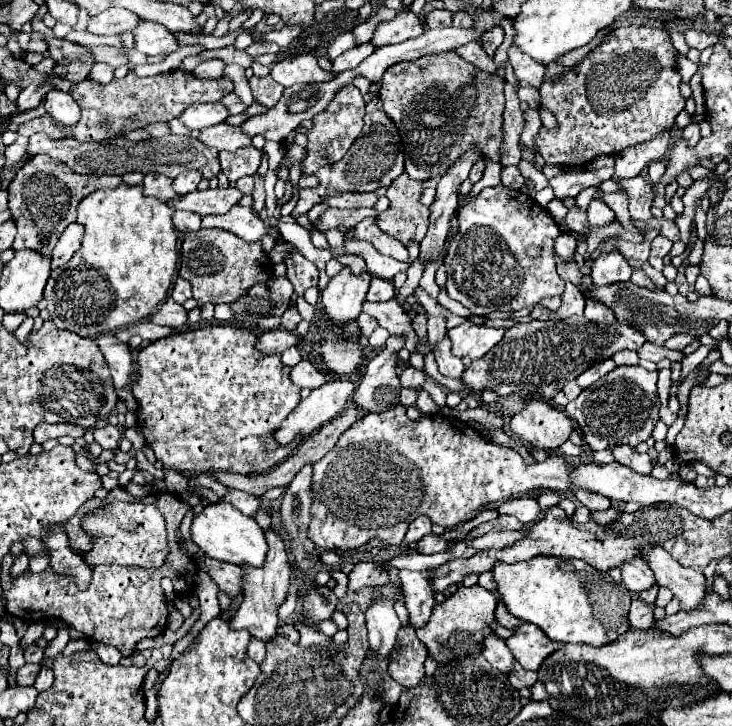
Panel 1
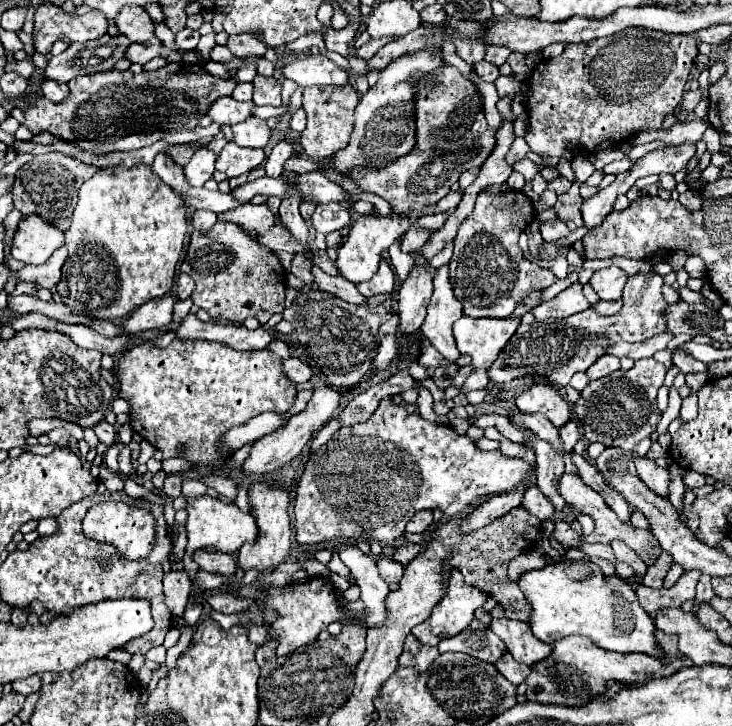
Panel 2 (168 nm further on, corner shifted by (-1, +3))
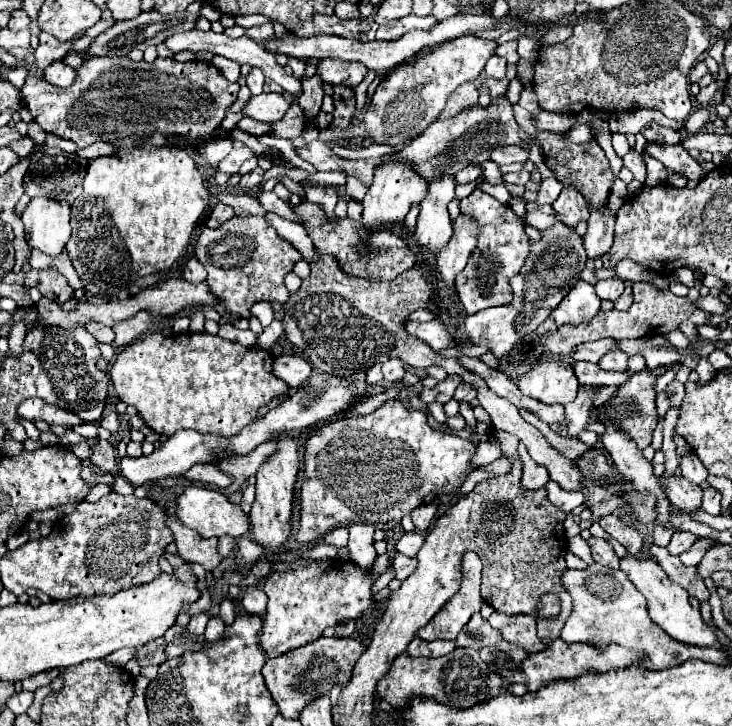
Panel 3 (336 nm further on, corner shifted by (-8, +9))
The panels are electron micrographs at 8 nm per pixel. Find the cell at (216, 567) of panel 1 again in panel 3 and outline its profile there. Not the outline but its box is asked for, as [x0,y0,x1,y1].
[166,514,220,570]

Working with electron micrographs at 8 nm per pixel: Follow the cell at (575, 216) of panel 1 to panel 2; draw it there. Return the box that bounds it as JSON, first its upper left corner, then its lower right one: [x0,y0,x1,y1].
[555,182,583,226]

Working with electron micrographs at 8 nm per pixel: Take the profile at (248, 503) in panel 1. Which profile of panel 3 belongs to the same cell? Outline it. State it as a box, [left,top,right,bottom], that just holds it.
[184,464,230,488]

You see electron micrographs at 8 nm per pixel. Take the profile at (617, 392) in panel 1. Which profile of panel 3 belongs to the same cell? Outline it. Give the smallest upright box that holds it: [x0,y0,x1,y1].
[600,368,658,450]

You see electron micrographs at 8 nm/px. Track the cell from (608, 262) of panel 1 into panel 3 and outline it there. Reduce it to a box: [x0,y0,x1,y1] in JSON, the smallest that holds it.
[596,278,624,302]

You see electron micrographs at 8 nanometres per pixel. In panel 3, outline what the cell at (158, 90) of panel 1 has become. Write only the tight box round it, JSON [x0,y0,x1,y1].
[21,56,240,148]

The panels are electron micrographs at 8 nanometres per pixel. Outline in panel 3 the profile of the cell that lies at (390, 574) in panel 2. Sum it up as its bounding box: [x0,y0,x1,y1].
[392,554,418,580]

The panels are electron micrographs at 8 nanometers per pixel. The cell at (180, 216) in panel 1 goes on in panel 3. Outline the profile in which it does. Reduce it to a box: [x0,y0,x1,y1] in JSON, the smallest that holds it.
[206,204,234,228]

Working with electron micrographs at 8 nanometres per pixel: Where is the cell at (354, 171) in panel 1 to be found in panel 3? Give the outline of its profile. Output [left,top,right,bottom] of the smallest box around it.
[364,36,498,146]

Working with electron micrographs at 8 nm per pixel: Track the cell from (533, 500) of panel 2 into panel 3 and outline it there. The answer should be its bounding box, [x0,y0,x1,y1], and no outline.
[546,480,584,512]

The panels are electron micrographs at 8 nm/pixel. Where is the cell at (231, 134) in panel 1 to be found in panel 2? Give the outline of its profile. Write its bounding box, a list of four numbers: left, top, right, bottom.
[233,116,271,148]

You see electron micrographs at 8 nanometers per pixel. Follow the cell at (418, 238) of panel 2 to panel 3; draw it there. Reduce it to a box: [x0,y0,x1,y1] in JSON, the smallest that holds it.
[416,174,456,254]

